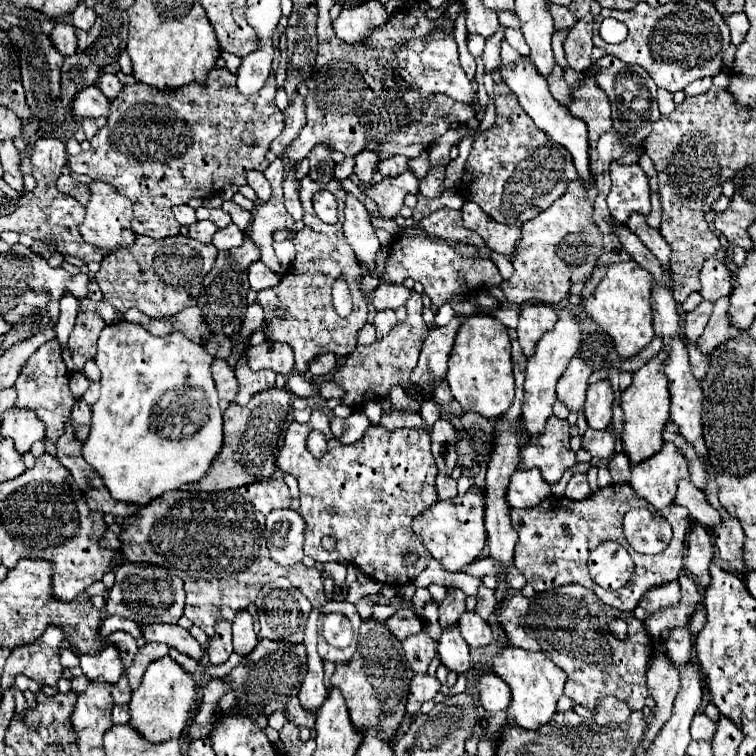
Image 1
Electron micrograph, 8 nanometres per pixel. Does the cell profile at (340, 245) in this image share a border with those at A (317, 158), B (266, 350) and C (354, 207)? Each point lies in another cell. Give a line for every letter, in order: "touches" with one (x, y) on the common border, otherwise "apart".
A: touches (317, 181)
B: touches (291, 350)
C: touches (352, 248)

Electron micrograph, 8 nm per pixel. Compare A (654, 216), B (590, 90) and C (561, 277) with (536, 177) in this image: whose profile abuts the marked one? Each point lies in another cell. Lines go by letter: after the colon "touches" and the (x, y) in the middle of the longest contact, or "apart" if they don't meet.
A: apart
B: apart
C: touches (550, 204)

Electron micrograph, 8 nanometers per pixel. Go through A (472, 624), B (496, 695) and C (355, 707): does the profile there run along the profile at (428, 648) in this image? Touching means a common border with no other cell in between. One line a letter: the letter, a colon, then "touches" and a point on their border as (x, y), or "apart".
A: apart
B: apart
C: touches (406, 657)

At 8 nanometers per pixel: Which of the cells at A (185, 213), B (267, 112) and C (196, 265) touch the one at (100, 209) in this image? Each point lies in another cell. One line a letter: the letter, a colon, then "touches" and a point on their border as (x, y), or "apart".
A: apart
B: touches (126, 197)
C: touches (123, 247)

